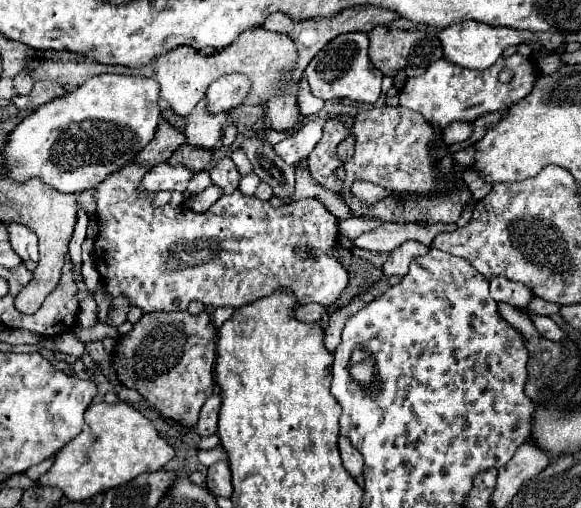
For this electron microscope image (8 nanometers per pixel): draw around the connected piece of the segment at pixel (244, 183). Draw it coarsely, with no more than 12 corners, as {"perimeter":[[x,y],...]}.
{"perimeter":[[255,173],[243,175],[239,191],[253,195],[259,183]]}

